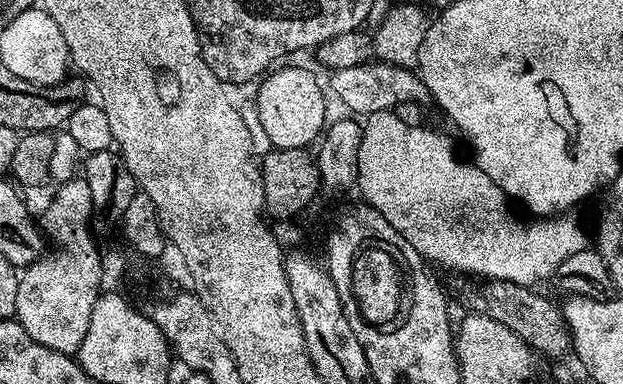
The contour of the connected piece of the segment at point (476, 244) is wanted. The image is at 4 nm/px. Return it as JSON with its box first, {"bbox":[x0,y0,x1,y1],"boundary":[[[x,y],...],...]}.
{"bbox":[356,110,590,287],"boundary":[[[396,110],[380,111],[364,120],[361,132],[363,133],[363,141],[359,145],[356,182],[356,186],[358,188],[361,187],[360,198],[368,203],[370,207],[374,207],[430,264],[436,265],[438,263],[441,267],[447,267],[451,271],[462,271],[465,275],[481,275],[477,277],[485,281],[503,279],[512,283],[518,283],[524,287],[533,287],[537,285],[540,279],[545,279],[552,271],[556,272],[560,269],[563,261],[567,261],[567,257],[572,257],[573,254],[579,253],[584,247],[590,246],[590,232],[588,235],[575,220],[568,219],[568,214],[561,213],[556,217],[537,217],[532,220],[534,223],[528,223],[525,219],[513,219],[512,213],[505,208],[507,196],[501,187],[491,177],[487,177],[487,173],[483,173],[483,169],[479,169],[476,162],[470,161],[468,158],[466,158],[467,160],[460,159],[457,156],[456,149],[453,148],[452,141],[447,136],[440,135],[437,131],[432,131],[429,125],[419,127],[407,125],[407,121],[399,121]]]}

